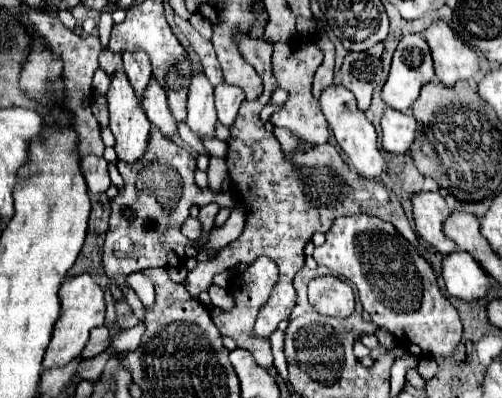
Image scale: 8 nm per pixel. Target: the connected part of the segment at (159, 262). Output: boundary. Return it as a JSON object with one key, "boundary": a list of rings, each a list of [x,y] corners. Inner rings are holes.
{"boundary":[[[153,131],[149,137],[147,153],[137,163],[117,161],[119,173],[123,177],[123,187],[119,195],[111,201],[109,231],[103,245],[103,267],[107,277],[113,279],[121,291],[135,317],[141,321],[145,317],[145,307],[135,291],[127,285],[127,277],[133,271],[143,271],[149,267],[183,267],[185,245],[195,245],[197,241],[187,239],[181,233],[181,225],[189,217],[193,205],[207,205],[213,201],[229,201],[229,193],[213,193],[209,189],[199,189],[195,185],[195,159],[191,153],[171,139]],[[155,263],[155,265],[149,265]]]}

